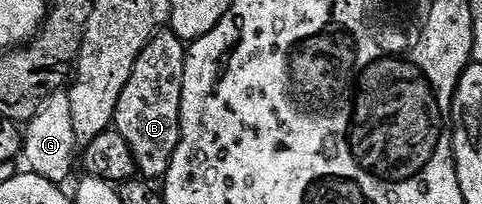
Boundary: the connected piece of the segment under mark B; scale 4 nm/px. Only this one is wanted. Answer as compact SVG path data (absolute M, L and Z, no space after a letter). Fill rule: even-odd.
M157 32L147 47L140 52L140 58L136 61L134 71L118 101L114 129L122 135L122 139L126 139L136 159L136 168L141 178L164 178L180 142L185 56L185 42L175 33Z

